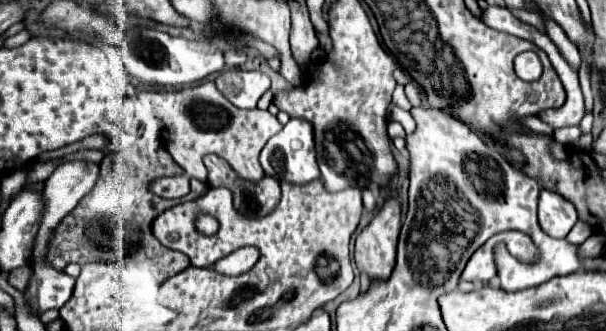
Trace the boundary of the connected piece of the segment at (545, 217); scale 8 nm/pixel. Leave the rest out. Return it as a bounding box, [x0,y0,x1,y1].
[538,190,576,238]

